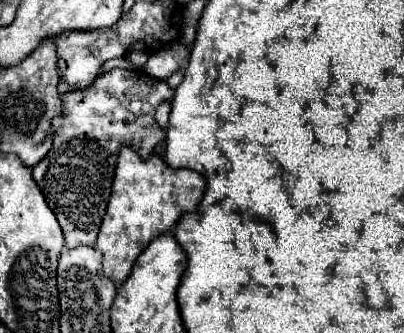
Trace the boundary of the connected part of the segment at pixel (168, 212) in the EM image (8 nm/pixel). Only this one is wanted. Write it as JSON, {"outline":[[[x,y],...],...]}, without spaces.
{"outline":[[[123,146],[119,150],[113,190],[109,198],[109,208],[103,218],[95,248],[103,252],[103,272],[105,276],[119,284],[131,274],[137,256],[147,248],[147,244],[171,232],[179,218],[187,212],[195,212],[205,192],[205,180],[193,170],[171,170],[161,156],[151,154],[149,160],[141,160],[135,150]]]}

